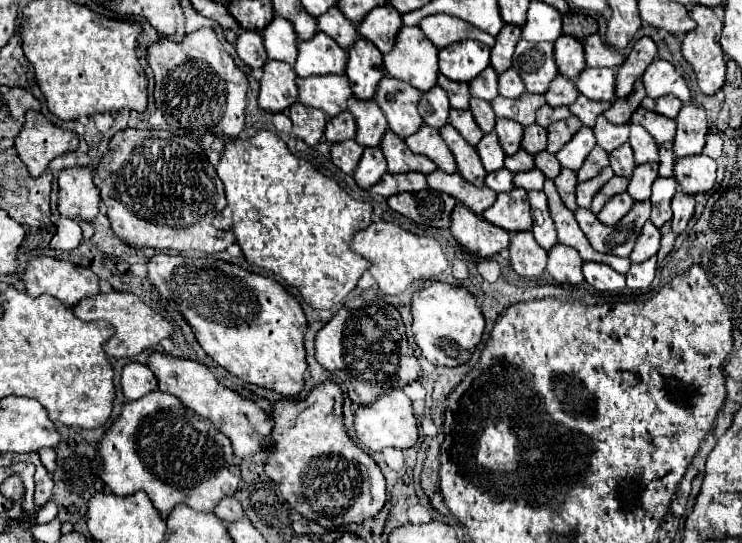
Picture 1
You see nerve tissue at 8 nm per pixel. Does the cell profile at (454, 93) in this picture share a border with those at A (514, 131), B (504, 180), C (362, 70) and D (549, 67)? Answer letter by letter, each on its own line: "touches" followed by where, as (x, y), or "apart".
A: apart
B: apart
C: apart
D: apart

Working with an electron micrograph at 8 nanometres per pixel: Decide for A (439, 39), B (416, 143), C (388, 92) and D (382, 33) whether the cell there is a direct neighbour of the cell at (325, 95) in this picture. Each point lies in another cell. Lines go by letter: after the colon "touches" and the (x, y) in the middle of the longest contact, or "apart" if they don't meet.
A: apart
B: apart
C: apart
D: apart

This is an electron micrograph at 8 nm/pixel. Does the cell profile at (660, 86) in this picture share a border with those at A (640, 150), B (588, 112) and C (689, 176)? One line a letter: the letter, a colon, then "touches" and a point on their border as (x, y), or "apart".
A: apart
B: apart
C: apart

